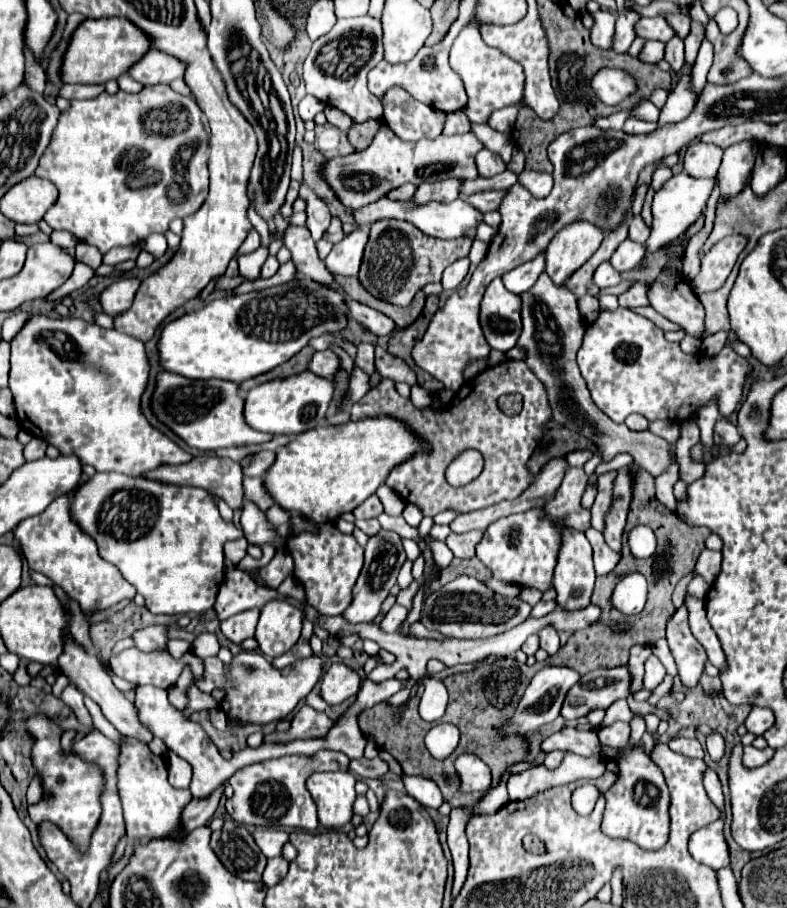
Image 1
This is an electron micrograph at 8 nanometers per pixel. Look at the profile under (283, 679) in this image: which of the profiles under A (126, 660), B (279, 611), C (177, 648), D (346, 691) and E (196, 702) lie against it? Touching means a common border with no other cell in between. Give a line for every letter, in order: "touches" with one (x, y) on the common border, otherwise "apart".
A: touches (202, 671)
B: touches (264, 655)
C: apart
D: touches (323, 674)
E: touches (200, 689)

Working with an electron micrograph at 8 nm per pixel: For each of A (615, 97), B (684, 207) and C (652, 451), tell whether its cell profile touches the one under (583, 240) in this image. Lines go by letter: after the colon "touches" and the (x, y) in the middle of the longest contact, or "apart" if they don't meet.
A: apart
B: apart
C: touches (552, 281)

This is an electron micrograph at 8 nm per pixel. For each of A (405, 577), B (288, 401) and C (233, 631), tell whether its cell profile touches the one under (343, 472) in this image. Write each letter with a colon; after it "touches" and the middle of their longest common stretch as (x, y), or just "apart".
A: apart
B: touches (308, 429)
C: apart

